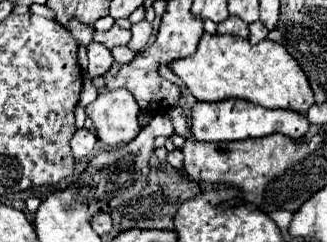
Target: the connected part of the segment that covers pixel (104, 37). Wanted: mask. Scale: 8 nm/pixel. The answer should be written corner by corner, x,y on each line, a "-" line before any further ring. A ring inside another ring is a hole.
114,23
114,27
112,27
110,31
95,31
94,33
94,41
100,41
100,43
106,45
108,49
118,47
118,45
128,45
130,37
132,37
132,33
130,33
128,29
120,29
116,23

